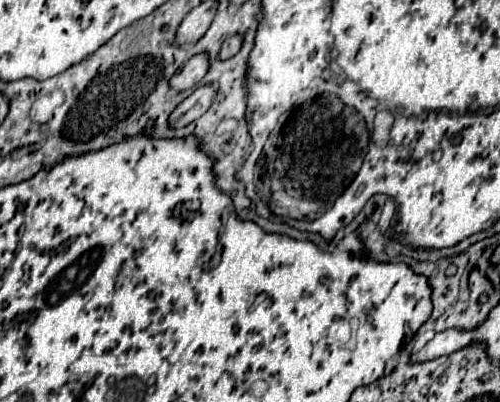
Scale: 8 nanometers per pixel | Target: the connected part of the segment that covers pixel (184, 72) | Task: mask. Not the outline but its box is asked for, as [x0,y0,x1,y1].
[169,52,209,92]

